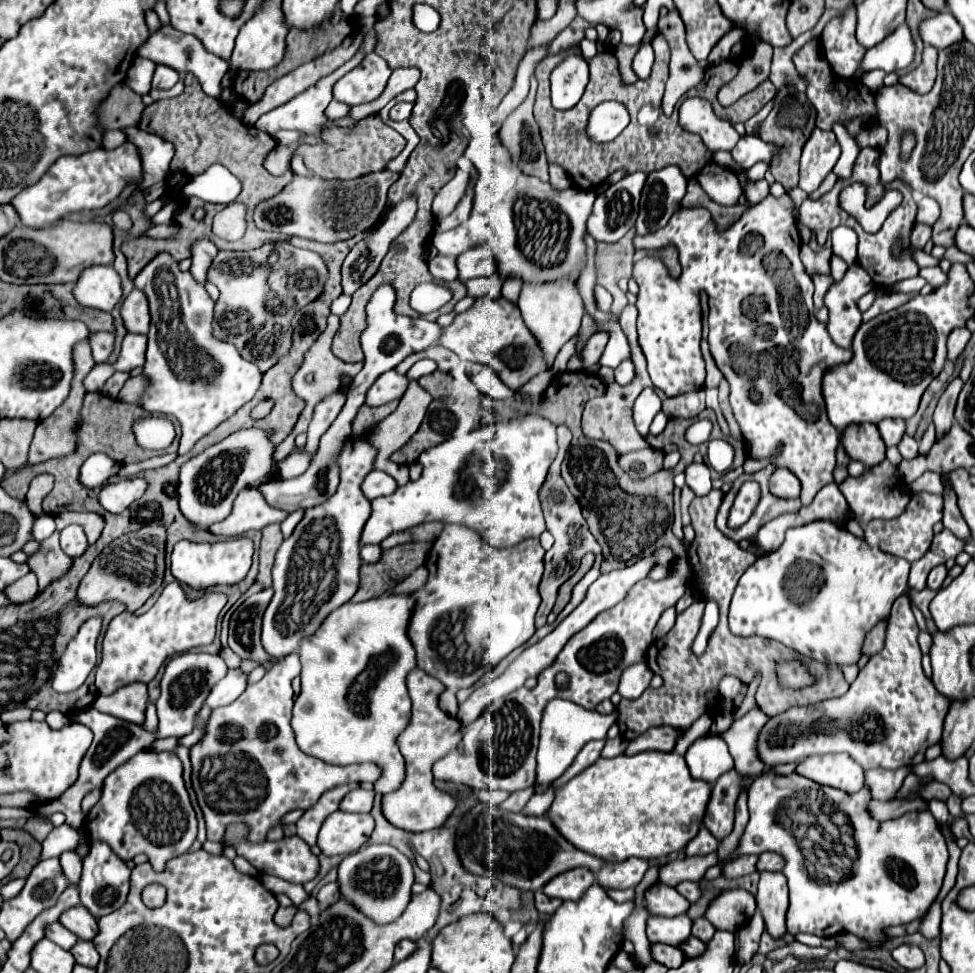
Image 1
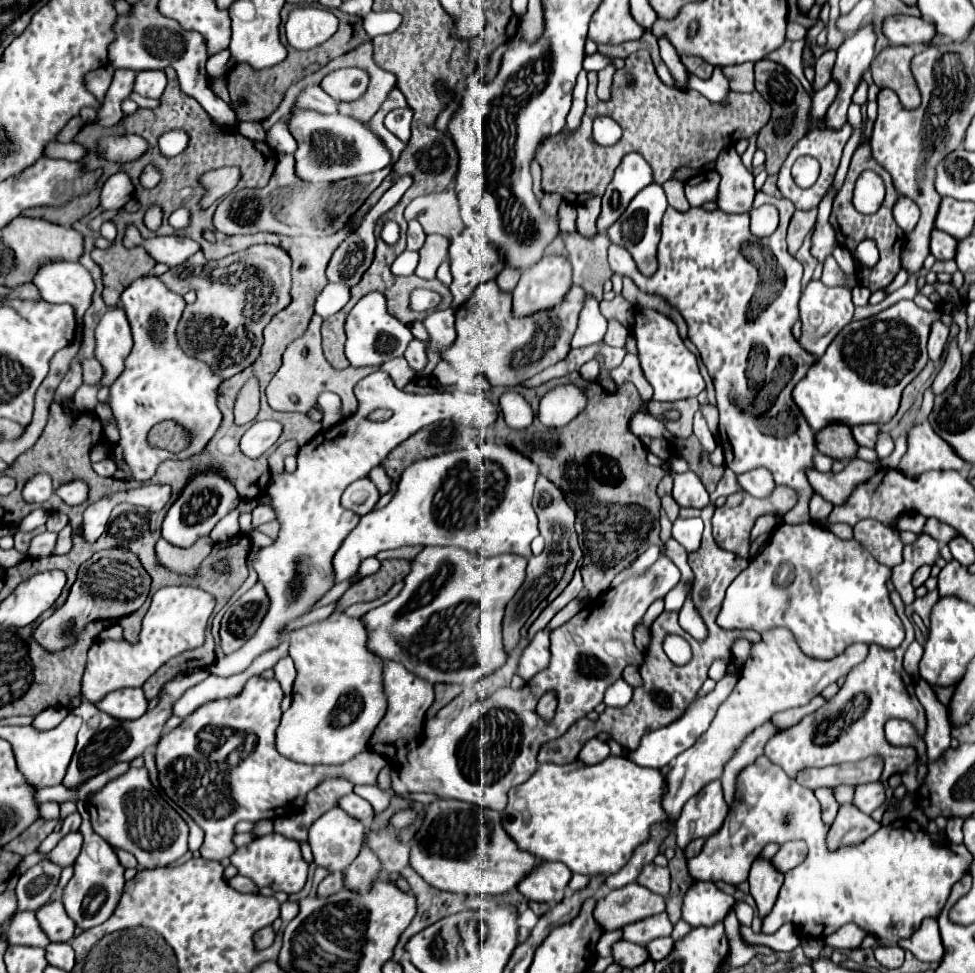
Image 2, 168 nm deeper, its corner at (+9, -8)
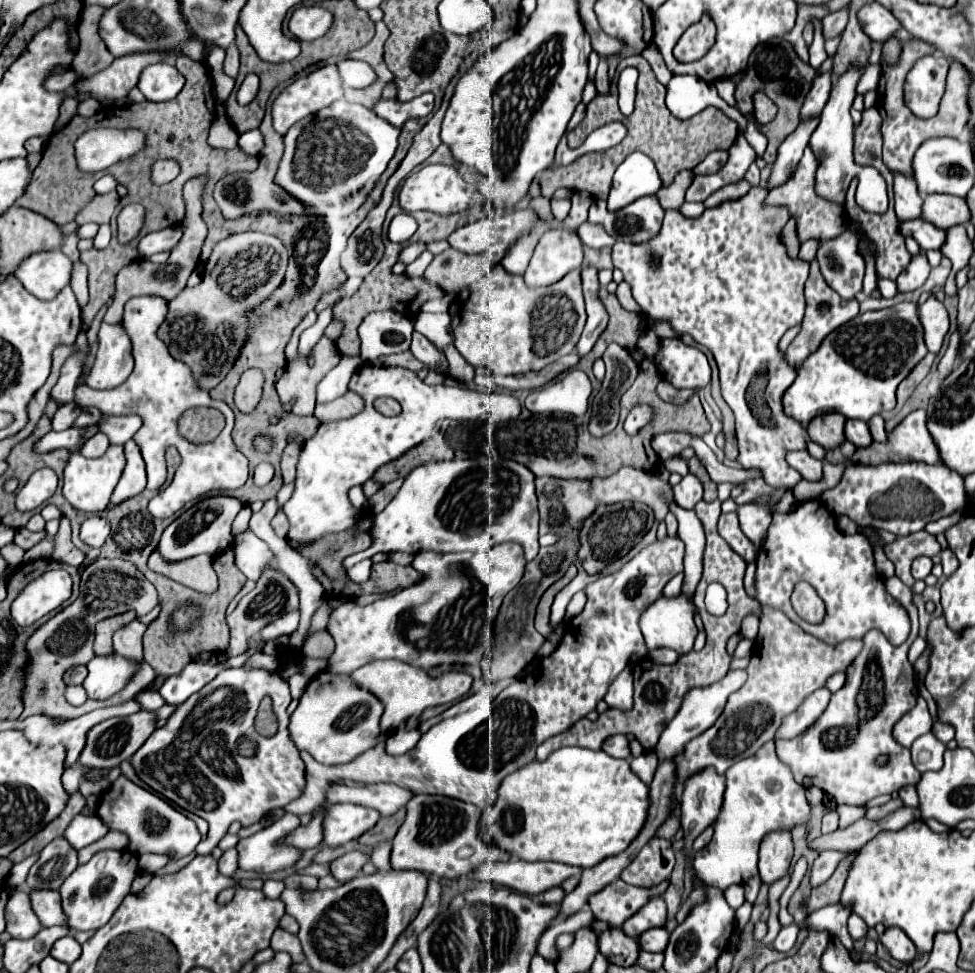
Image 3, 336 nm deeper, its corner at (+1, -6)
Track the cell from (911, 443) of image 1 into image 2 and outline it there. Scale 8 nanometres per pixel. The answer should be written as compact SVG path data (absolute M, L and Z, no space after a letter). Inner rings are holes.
M879 433L879 441L877 441L877 447L875 447L879 459L889 457L889 455L893 453L893 449L895 449L895 443L893 443L893 439L889 437L889 433Z

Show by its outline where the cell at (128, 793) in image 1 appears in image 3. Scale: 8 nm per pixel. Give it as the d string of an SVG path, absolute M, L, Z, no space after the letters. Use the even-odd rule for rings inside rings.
M119 777L103 795L97 807L97 815L105 821L109 829L123 831L129 837L129 851L141 855L141 853L163 853L173 859L181 859L195 851L197 843L201 841L201 835L197 831L197 825L175 811L167 801L159 799L157 795L141 789L139 785L131 783L125 777Z

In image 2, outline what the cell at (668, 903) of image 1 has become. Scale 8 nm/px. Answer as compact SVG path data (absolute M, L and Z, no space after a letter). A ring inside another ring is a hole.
M629 883L621 889L609 891L597 903L597 921L605 925L605 931L625 927L629 923L653 917L665 911L665 899L645 889L639 883Z

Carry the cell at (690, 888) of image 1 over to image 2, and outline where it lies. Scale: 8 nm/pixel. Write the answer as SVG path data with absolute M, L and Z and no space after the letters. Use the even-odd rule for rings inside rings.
M653 863L645 865L641 877L637 879L639 885L645 885L647 889L651 889L657 895L667 897L671 891L671 879L669 879L669 869L667 867L657 867Z

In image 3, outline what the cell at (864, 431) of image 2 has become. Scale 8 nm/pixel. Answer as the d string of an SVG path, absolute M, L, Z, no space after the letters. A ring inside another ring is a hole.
M847 419L845 423L845 439L851 441L855 447L869 447L873 441L869 435L869 427L865 421L859 419Z

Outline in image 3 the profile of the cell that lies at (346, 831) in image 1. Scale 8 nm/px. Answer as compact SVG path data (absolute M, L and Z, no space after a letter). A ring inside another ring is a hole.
M341 803L329 805L325 815L325 845L335 847L347 841L357 839L365 831L369 831L379 821L379 811L355 805L355 803Z

